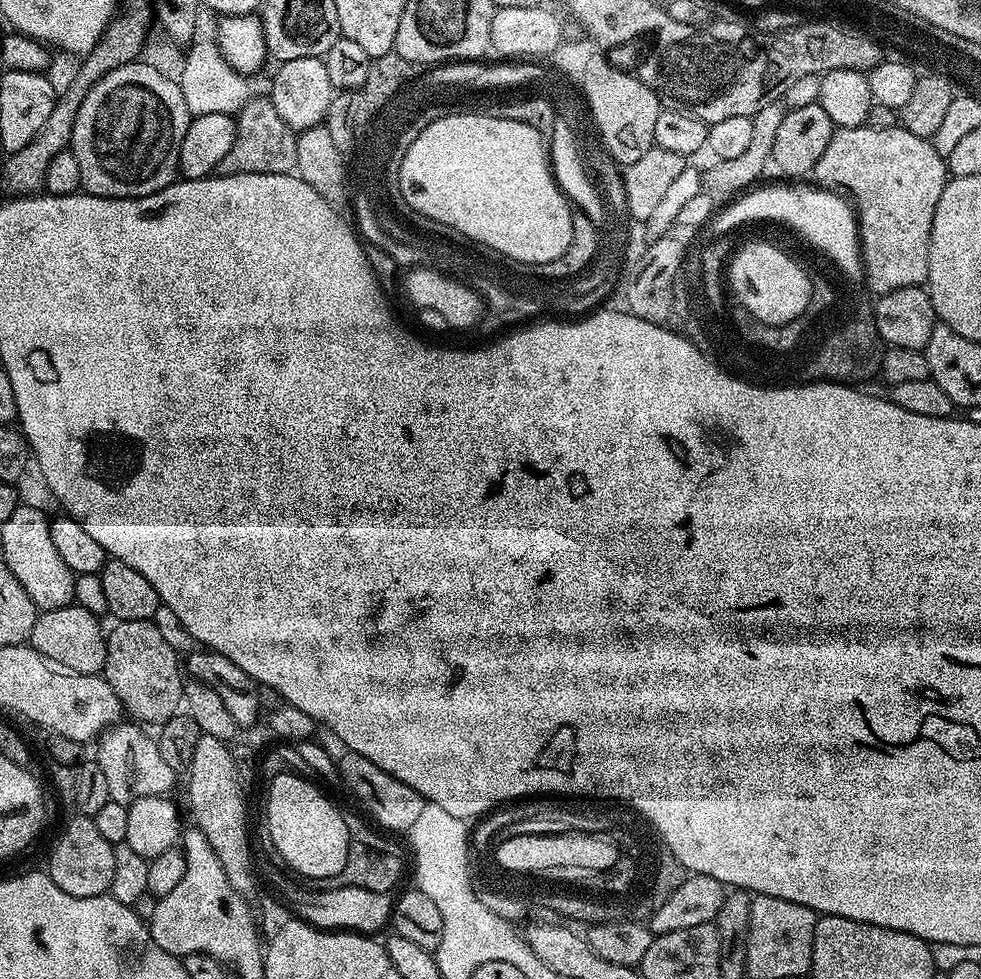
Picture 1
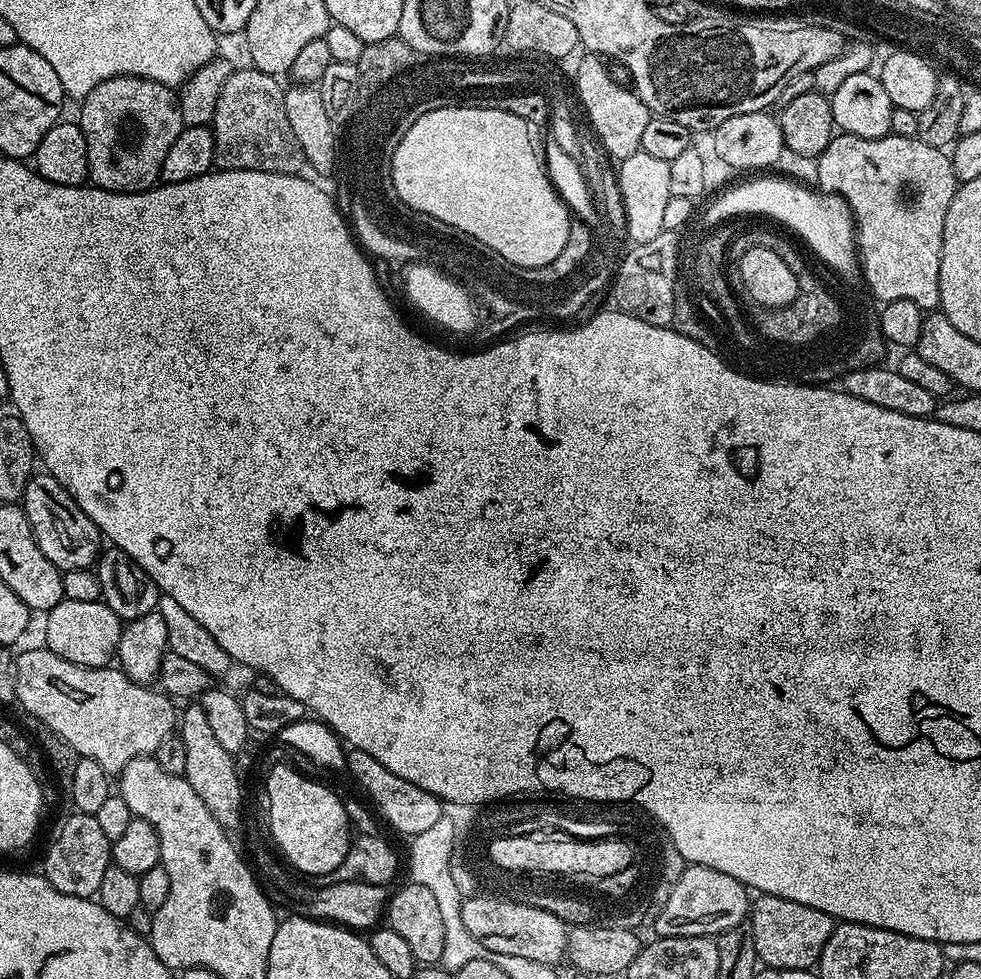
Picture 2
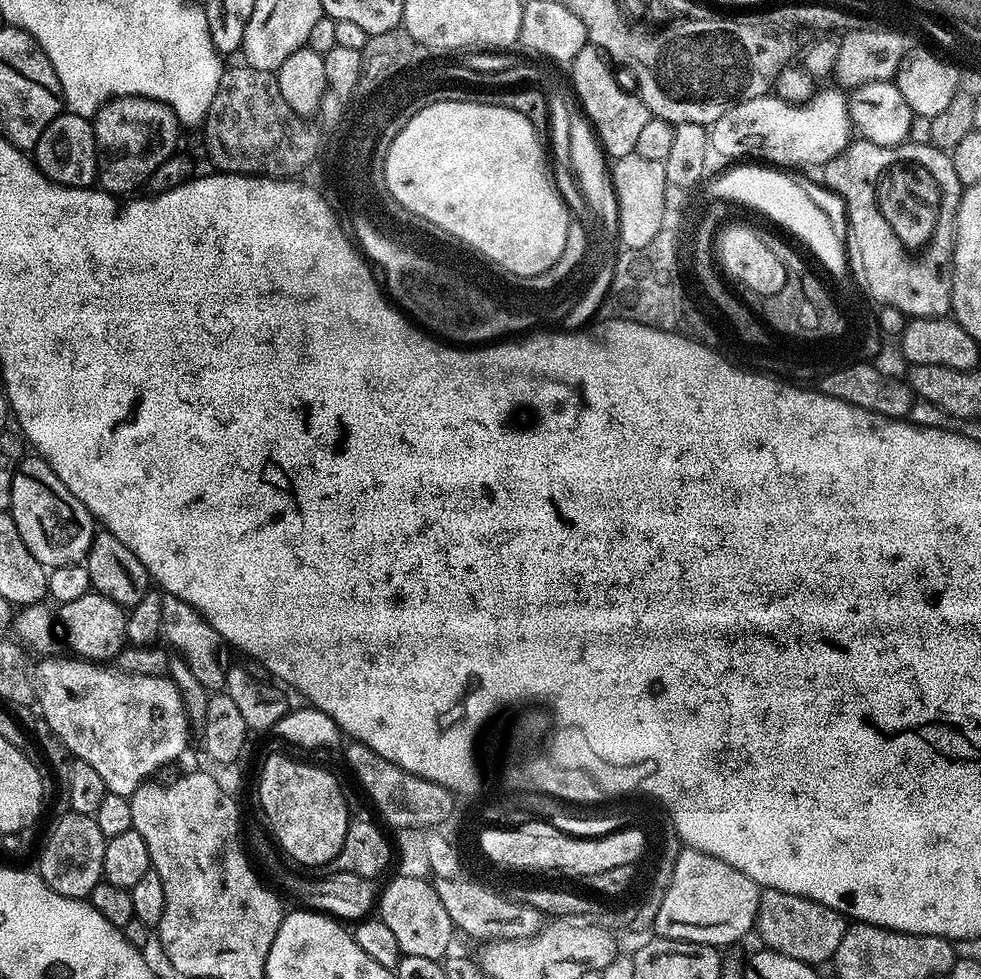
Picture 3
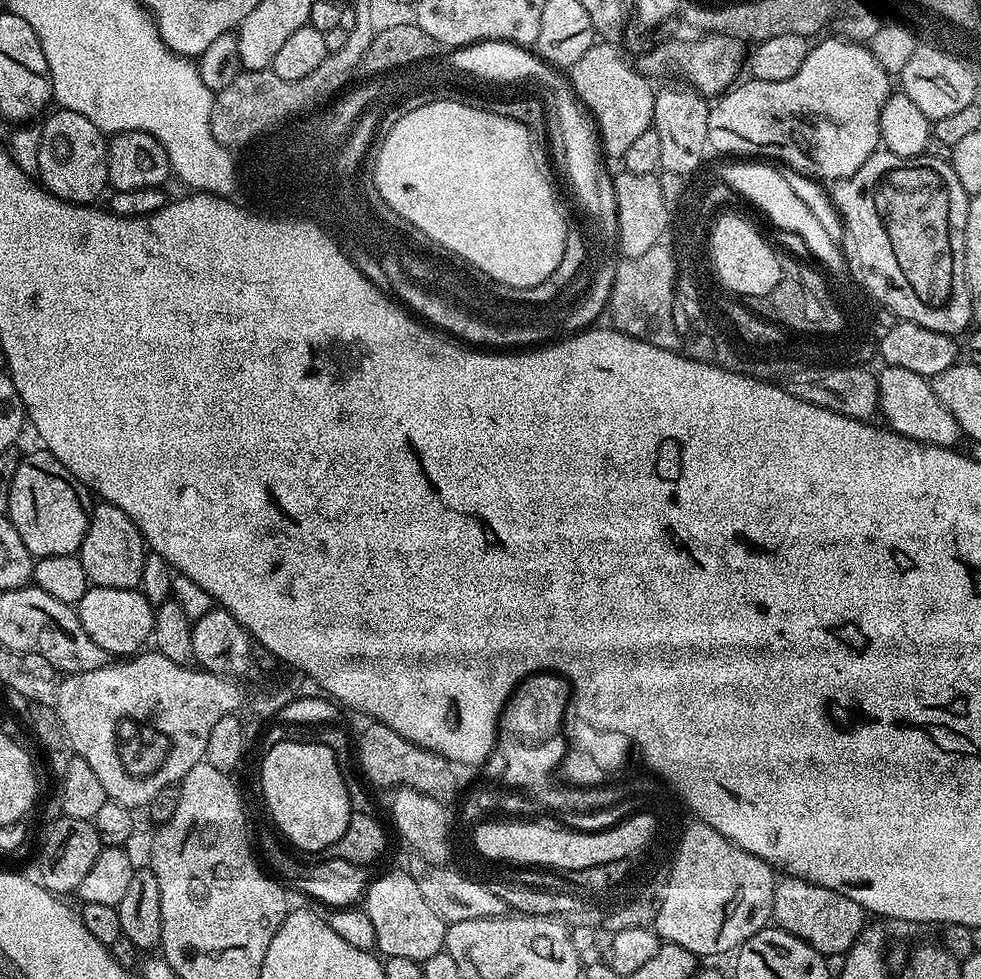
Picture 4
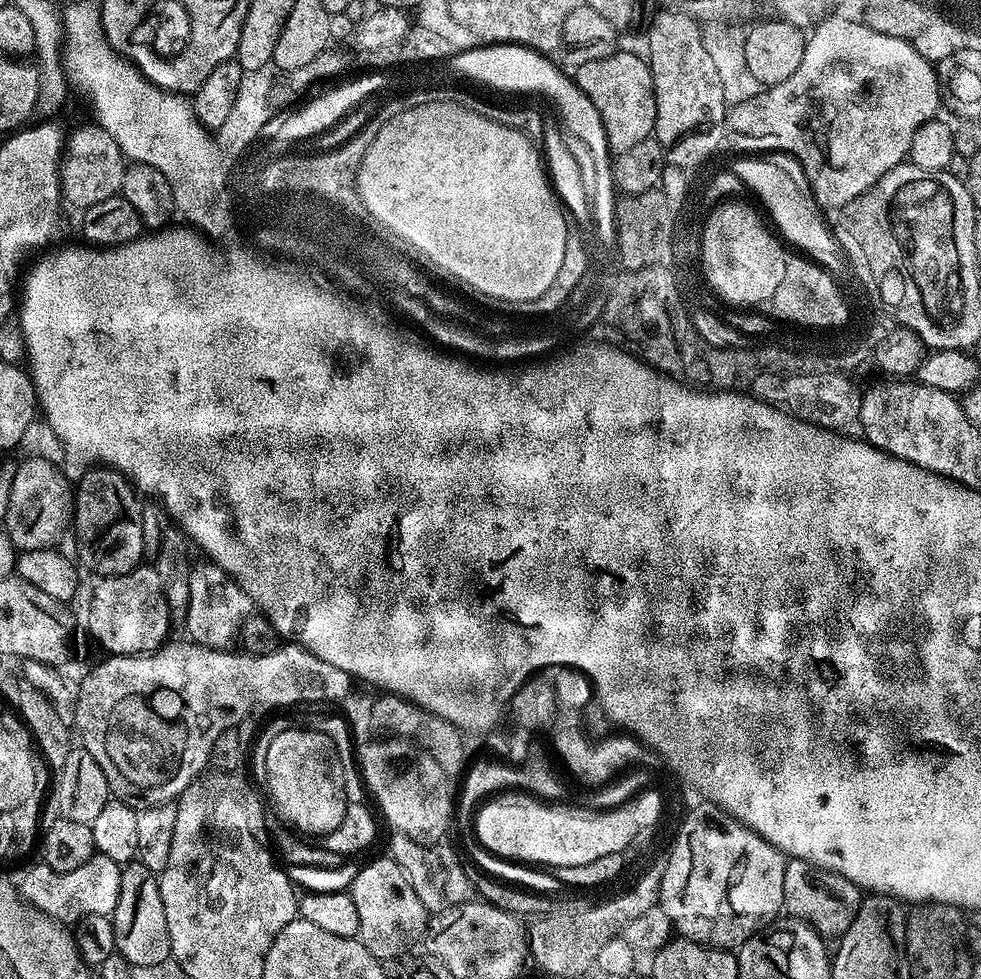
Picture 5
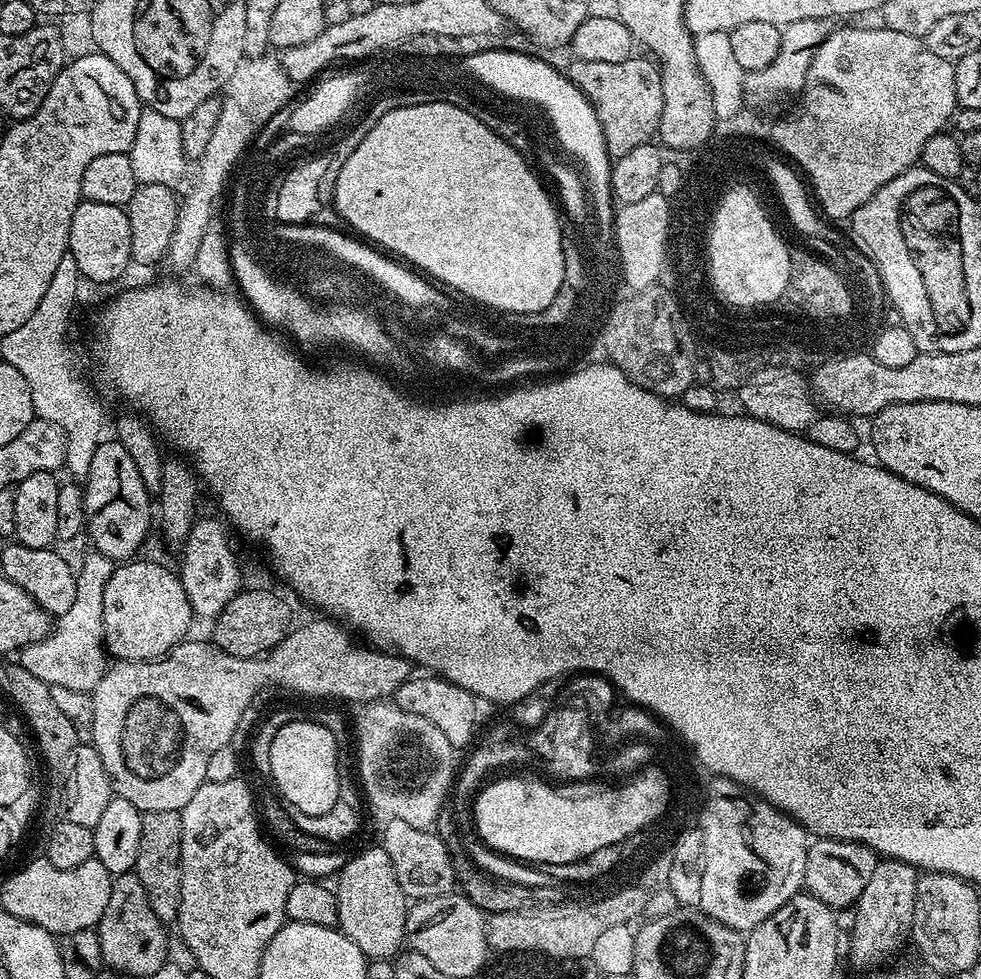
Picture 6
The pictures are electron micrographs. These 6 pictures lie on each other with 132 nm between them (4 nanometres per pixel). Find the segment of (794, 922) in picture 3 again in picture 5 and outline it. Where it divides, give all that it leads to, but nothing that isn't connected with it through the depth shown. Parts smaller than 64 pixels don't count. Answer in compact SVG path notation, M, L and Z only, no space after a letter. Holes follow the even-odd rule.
M789 859L785 863L782 890L783 911L793 920L806 922L819 936L825 938L839 938L846 934L846 930L850 930L862 899L862 890L857 884L850 882L842 874L817 868L804 860Z

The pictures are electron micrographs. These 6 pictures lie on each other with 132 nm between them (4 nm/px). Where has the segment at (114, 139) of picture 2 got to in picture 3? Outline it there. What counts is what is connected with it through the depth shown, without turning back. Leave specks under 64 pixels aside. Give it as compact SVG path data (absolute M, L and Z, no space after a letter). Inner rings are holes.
M119 96L109 101L96 113L92 120L92 129L96 135L96 174L98 184L103 191L113 194L132 192L135 188L143 189L148 183L150 174L162 166L177 151L176 139L181 129L172 113L172 109L156 100L147 100L144 96Z

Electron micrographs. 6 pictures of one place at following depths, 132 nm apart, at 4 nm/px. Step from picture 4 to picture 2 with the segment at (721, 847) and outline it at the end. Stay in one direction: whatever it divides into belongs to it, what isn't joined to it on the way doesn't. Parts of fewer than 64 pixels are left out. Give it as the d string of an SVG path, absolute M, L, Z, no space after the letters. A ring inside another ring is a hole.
M693 864L685 867L684 873L678 878L674 890L666 898L665 904L655 913L656 936L710 936L718 937L720 933L745 923L750 916L750 892L738 878L730 878L730 874L722 874L722 870L714 870L710 866Z

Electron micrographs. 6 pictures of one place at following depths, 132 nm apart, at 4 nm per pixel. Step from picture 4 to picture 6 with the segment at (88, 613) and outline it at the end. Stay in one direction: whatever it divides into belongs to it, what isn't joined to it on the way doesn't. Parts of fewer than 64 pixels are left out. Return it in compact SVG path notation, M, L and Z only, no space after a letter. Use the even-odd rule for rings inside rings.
M140 559L113 567L103 591L104 646L107 655L117 661L158 660L167 656L189 635L188 627L194 621L190 598L186 598L179 575L156 560Z

